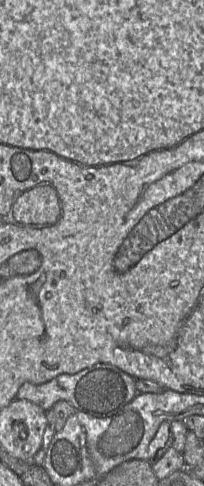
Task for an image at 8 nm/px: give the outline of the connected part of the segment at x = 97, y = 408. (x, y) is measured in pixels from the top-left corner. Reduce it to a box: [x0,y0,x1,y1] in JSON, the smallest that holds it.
[16,363,137,417]

